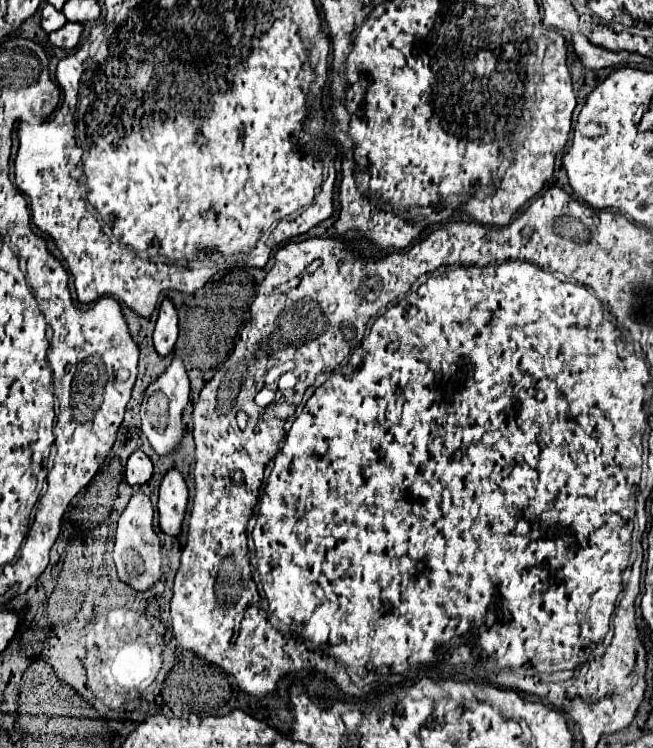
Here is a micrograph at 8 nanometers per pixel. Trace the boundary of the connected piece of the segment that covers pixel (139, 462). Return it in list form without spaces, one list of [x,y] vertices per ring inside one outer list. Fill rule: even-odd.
[[[134,451],[128,457],[126,463],[126,481],[128,485],[144,485],[148,479],[152,477],[152,461],[148,459],[146,453],[142,451]]]

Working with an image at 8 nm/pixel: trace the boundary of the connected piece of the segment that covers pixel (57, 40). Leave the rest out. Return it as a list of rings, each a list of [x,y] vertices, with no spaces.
[[[66,23],[62,29],[50,33],[48,39],[50,39],[50,43],[56,45],[56,47],[72,49],[72,47],[78,45],[80,35],[82,35],[82,25],[80,25],[80,23]]]

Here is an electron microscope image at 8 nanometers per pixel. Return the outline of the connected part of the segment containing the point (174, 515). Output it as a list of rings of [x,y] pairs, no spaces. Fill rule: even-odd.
[[[172,469],[166,473],[160,485],[160,497],[158,497],[158,515],[160,515],[160,529],[166,535],[178,537],[182,531],[182,521],[186,515],[188,505],[188,487],[178,473],[178,469]]]

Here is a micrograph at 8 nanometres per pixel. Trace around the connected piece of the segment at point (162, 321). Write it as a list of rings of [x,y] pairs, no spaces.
[[[166,299],[166,301],[162,301],[160,315],[156,321],[156,329],[152,333],[154,347],[156,347],[160,357],[166,357],[172,351],[176,337],[178,337],[178,315],[176,315],[174,305]]]

